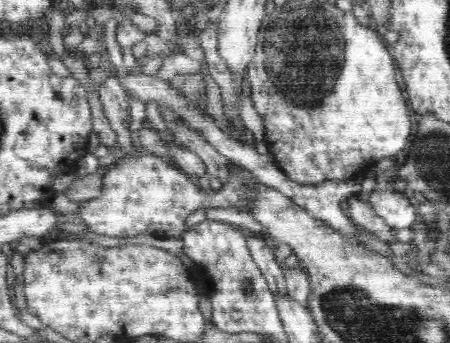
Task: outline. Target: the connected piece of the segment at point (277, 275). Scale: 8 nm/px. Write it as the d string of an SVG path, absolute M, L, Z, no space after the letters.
M246 233L245 239L251 257L261 270L263 277L268 283L269 289L275 295L288 295L283 268L276 262L274 253L272 253L270 247L266 245L264 238L255 234Z

